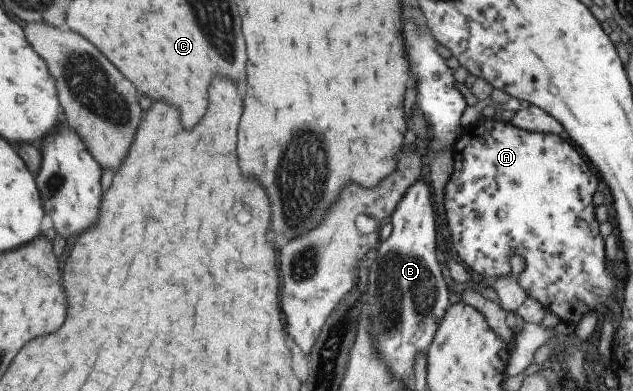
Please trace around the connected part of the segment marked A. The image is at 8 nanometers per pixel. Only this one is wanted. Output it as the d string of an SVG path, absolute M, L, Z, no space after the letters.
M492 117L479 118L466 126L461 126L455 141L452 143L452 170L443 189L444 223L450 233L450 247L461 258L461 261L467 264L469 269L476 271L483 279L490 277L493 280L496 277L510 274L509 257L515 254L519 255L523 259L524 265L518 274L518 282L526 291L526 297L533 297L541 303L546 311L555 313L559 321L563 320L566 324L575 327L577 321L585 313L593 312L596 316L599 315L594 310L595 305L604 305L604 301L609 297L609 294L613 294L615 284L617 284L613 275L609 277L609 271L605 265L604 241L599 236L598 223L593 213L595 207L591 203L591 196L598 188L597 177L591 173L591 169L587 167L583 157L577 153L577 149L569 141L561 141L561 145L559 145L559 137L555 137L555 134L530 132L515 127L511 122L497 121Z

